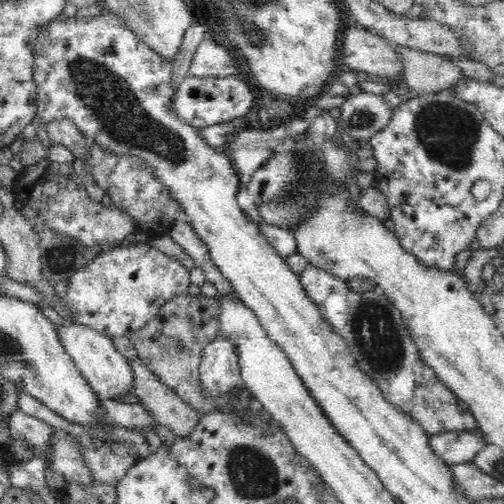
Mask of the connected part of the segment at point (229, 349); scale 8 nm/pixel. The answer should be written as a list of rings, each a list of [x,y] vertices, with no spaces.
[[[218,334],[215,341],[204,347],[199,366],[198,379],[200,379],[200,391],[205,397],[219,397],[230,393],[241,384],[241,374],[238,366],[236,347],[230,339]]]

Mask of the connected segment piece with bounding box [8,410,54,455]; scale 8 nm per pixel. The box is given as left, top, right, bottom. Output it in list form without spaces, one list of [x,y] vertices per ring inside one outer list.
[[[16,410],[8,418],[8,428],[13,440],[28,442],[35,448],[42,448],[44,455],[47,454],[46,446],[50,444],[54,427],[50,427],[48,423],[34,416]]]

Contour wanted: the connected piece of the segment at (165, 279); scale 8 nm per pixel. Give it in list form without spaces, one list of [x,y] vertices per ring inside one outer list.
[[[139,239],[134,246],[120,248],[109,247],[94,260],[77,270],[61,289],[70,310],[78,314],[78,323],[98,331],[106,336],[124,336],[128,332],[138,331],[148,325],[160,308],[176,294],[187,294],[190,286],[190,271],[176,260],[168,258],[164,252],[150,247],[146,241]]]

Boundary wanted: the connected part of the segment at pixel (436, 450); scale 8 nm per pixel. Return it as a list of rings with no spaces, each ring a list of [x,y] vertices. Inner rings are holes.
[[[479,429],[468,432],[440,432],[428,436],[428,446],[432,453],[449,465],[472,463],[485,445],[484,435]]]

